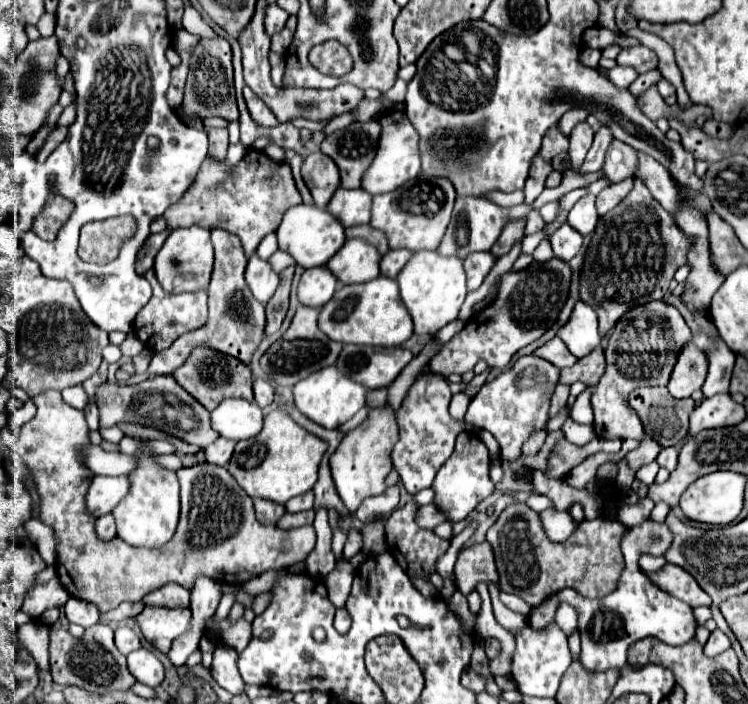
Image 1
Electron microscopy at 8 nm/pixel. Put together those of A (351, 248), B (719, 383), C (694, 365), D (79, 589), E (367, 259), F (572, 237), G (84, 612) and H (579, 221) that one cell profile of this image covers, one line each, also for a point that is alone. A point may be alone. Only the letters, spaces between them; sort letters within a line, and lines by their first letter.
A E
B
C
D
F
G
H

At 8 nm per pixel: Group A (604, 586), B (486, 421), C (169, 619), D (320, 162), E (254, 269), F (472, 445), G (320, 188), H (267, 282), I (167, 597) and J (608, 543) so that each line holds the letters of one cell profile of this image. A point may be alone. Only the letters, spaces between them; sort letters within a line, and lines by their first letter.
A J
B
C
D G
E H
F
I

